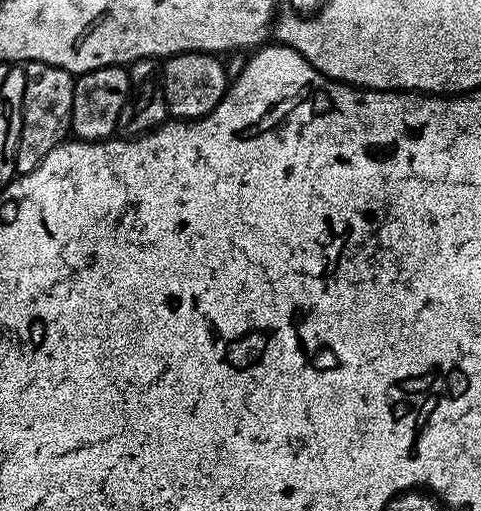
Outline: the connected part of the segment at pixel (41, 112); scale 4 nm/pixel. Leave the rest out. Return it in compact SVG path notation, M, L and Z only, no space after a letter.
M29 62L25 65L24 122L20 126L20 146L16 146L16 170L19 174L36 170L44 162L48 150L52 150L71 135L72 94L75 77L60 66L44 62Z

